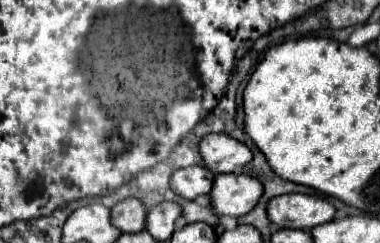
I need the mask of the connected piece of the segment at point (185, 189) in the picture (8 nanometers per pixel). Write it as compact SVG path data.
M196 164L190 168L176 170L170 178L170 188L178 196L182 196L186 200L194 200L194 198L210 192L212 178L214 178L214 174L210 174L210 170Z

